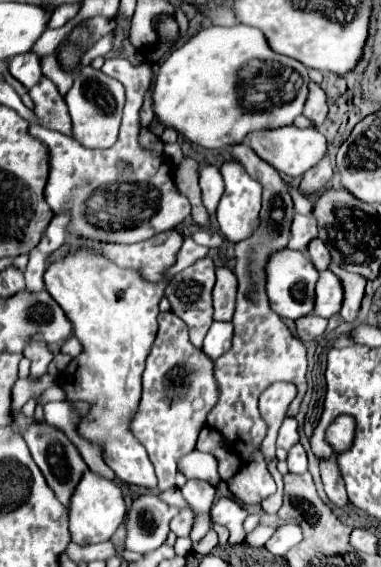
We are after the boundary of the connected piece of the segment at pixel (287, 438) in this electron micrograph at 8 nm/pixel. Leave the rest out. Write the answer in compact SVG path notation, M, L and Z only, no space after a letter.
M286 417L278 429L278 441L276 441L276 457L278 461L286 461L286 455L290 447L298 443L298 425L294 417Z

